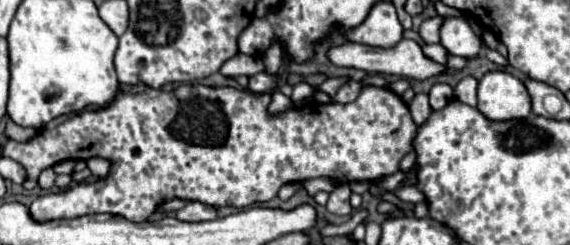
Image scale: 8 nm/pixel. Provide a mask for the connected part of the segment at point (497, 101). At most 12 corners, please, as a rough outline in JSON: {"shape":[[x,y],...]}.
{"shape":[[507,71],[479,81],[477,109],[493,121],[525,119],[529,93]]}

